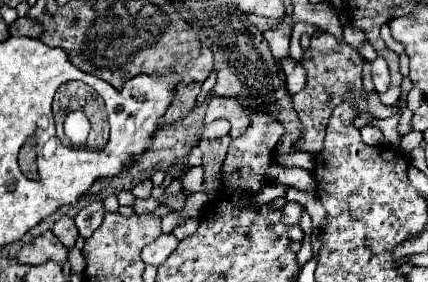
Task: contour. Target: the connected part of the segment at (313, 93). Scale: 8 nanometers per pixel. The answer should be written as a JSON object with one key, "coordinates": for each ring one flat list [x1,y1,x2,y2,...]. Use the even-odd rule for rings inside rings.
{"coordinates":[[316,32,310,36,310,48,304,50,304,58,300,60,302,68,306,70,306,86,302,92,292,94,292,104,294,110,304,126,304,134,300,136,300,142,296,142,296,150,308,152,308,154,318,154,322,150,324,142,324,132,330,120,332,110,348,102,350,106,358,108,358,116,370,114,372,118,390,118,400,112,398,106,384,106,380,102,378,92,366,92,362,86,362,56,352,50,346,42,338,42,332,38,332,34]]}

